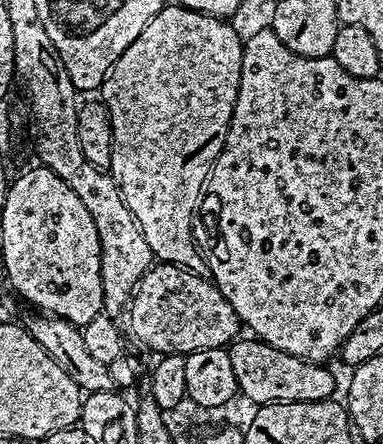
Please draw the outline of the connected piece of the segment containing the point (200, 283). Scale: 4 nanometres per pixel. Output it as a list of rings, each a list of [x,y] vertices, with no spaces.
[[[157,263],[147,270],[146,274],[142,277],[137,288],[132,295],[132,303],[128,308],[128,319],[130,318],[130,328],[134,332],[135,336],[143,342],[150,350],[155,350],[155,355],[161,356],[164,354],[191,354],[192,352],[200,352],[204,348],[226,348],[230,343],[235,341],[240,334],[240,323],[236,312],[232,308],[232,304],[228,304],[228,300],[222,295],[213,281],[210,281],[207,277],[196,273],[195,271],[185,270],[182,267],[174,266],[170,263]]]

